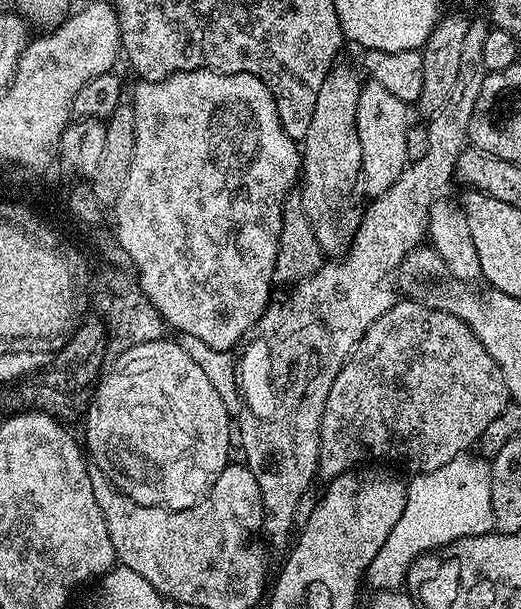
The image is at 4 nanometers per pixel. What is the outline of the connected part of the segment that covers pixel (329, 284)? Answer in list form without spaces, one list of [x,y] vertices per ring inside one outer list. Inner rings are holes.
[[[484,19],[473,20],[470,23],[469,29],[467,30],[467,36],[464,39],[463,50],[460,51],[460,65],[459,65],[459,74],[456,75],[455,86],[452,87],[451,96],[447,99],[446,104],[438,110],[438,112],[430,115],[427,120],[427,139],[428,149],[424,153],[424,157],[420,158],[419,161],[410,163],[404,170],[403,174],[399,174],[399,178],[395,178],[395,186],[389,187],[384,191],[383,195],[374,197],[370,202],[369,206],[366,205],[366,208],[362,211],[362,220],[360,228],[357,231],[356,235],[353,236],[353,241],[349,246],[347,253],[344,253],[341,257],[331,258],[327,261],[324,261],[320,268],[313,275],[309,275],[308,278],[301,280],[300,284],[292,285],[290,289],[291,294],[286,298],[285,295],[281,294],[276,295],[275,299],[270,301],[268,307],[265,308],[264,314],[259,318],[259,322],[254,324],[251,329],[251,335],[248,337],[247,343],[244,345],[245,353],[242,356],[239,356],[239,383],[241,385],[241,398],[244,404],[244,407],[249,408],[249,412],[257,420],[262,420],[265,427],[262,428],[259,432],[259,439],[265,443],[265,488],[261,492],[261,505],[262,505],[262,522],[261,522],[261,534],[262,537],[267,538],[268,544],[275,550],[286,551],[291,544],[293,533],[291,530],[293,528],[293,520],[297,518],[297,506],[299,498],[310,489],[310,482],[314,478],[316,479],[318,473],[318,446],[319,438],[321,437],[321,426],[322,426],[322,416],[323,408],[326,405],[327,396],[330,394],[331,385],[335,382],[335,378],[338,377],[339,370],[342,369],[342,366],[346,364],[347,358],[354,350],[354,346],[358,344],[361,340],[363,334],[366,333],[367,329],[378,320],[382,314],[386,313],[387,310],[395,304],[399,298],[399,294],[396,287],[396,281],[394,280],[394,274],[399,269],[402,262],[402,258],[410,252],[411,249],[418,247],[426,237],[428,231],[429,223],[429,214],[430,208],[435,201],[439,199],[446,199],[449,192],[446,192],[444,189],[449,184],[449,179],[452,181],[454,179],[457,163],[459,162],[459,154],[463,154],[463,150],[467,147],[467,141],[469,139],[469,127],[471,126],[471,114],[475,110],[475,102],[479,102],[479,90],[483,90],[483,82],[487,75],[485,67],[483,66],[483,42],[487,38],[489,33],[490,25],[486,23]]]

